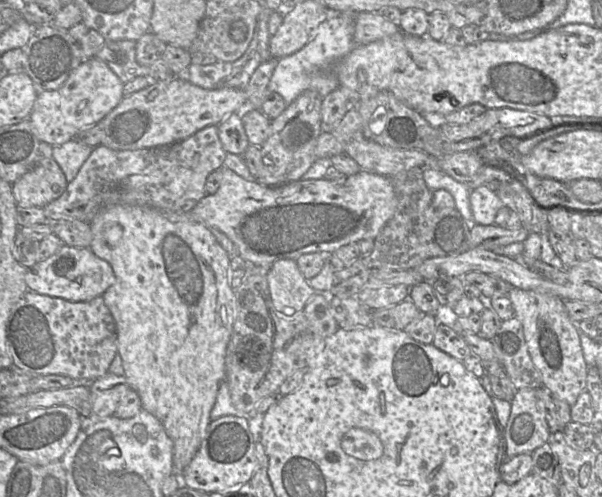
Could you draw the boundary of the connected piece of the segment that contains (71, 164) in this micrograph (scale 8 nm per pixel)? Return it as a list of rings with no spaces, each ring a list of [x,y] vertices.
[[[73,138],[62,145],[53,147],[52,159],[59,165],[67,181],[71,182],[93,148]]]

